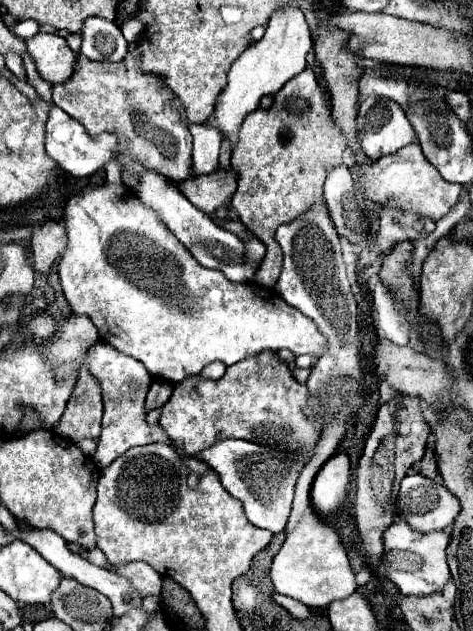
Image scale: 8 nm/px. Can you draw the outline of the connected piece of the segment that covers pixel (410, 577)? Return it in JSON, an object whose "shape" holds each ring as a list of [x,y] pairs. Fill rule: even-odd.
{"shape":[[[395,521],[391,529],[385,533],[385,555],[381,561],[381,571],[391,579],[403,595],[431,595],[443,591],[443,587],[451,581],[451,573],[447,567],[447,545],[451,535],[447,531],[431,531],[421,533],[409,527],[405,521]]]}

